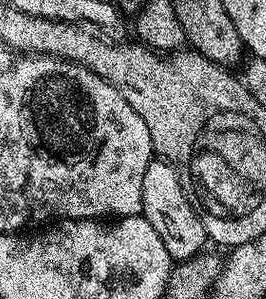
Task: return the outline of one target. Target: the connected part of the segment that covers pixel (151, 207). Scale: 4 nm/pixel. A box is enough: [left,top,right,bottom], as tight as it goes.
[141,159,209,262]

